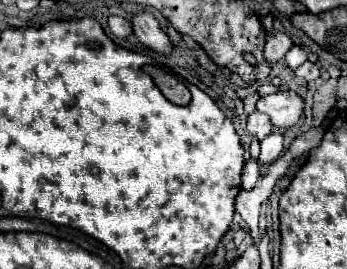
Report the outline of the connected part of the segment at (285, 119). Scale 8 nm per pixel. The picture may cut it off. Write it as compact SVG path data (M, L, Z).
M277 91L259 97L257 111L267 113L275 127L291 127L303 113L303 99L295 91Z

